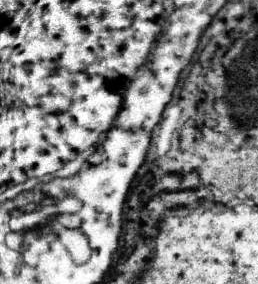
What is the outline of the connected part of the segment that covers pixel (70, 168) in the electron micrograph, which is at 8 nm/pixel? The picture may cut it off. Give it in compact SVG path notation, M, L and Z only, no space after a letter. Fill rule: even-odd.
M93 146L92 148L80 153L76 159L66 163L64 167L57 171L59 172L59 178L72 177L78 173L81 170L83 164L86 162L86 159L88 159L88 157L92 155L95 150L96 146Z

